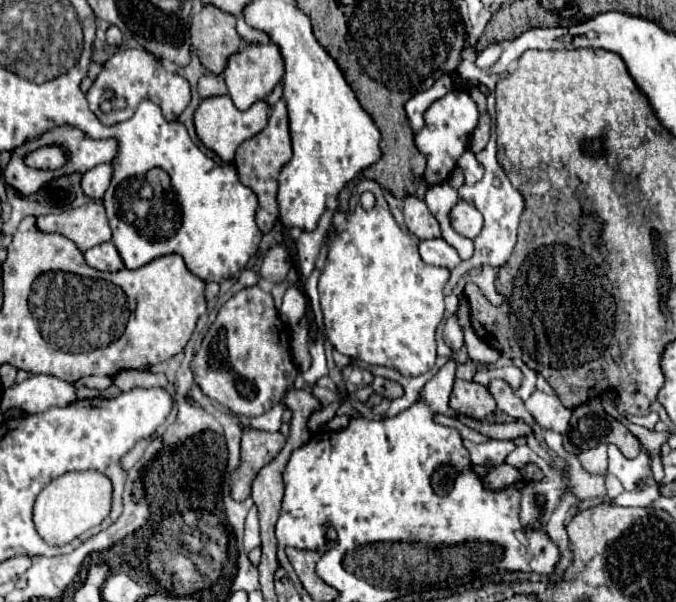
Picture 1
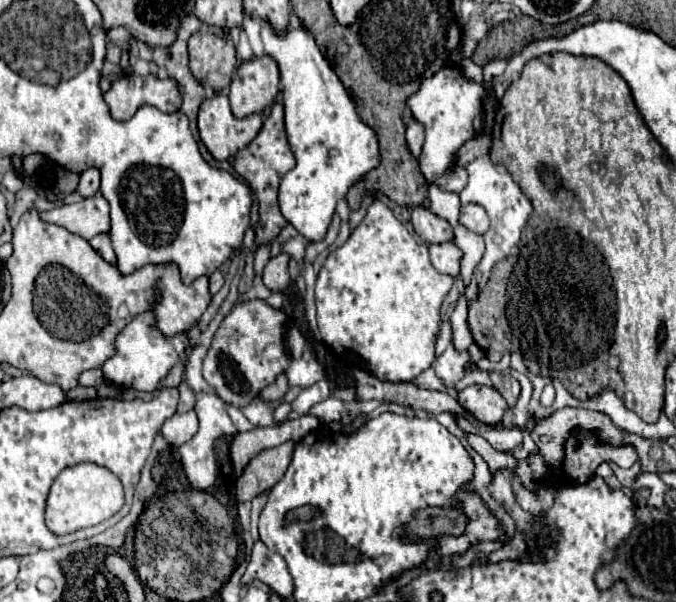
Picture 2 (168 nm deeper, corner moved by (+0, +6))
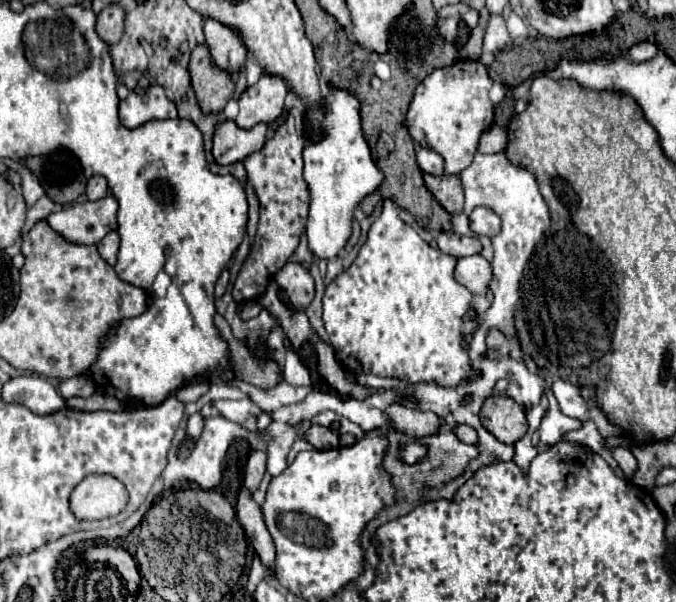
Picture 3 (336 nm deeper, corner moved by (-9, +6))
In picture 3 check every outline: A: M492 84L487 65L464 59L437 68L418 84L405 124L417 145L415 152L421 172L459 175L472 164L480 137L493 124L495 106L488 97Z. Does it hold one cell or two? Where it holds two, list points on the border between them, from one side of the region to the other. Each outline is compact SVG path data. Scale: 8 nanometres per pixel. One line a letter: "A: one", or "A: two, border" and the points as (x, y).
A: two, border (416, 144), (429, 145), (441, 155), (443, 173)

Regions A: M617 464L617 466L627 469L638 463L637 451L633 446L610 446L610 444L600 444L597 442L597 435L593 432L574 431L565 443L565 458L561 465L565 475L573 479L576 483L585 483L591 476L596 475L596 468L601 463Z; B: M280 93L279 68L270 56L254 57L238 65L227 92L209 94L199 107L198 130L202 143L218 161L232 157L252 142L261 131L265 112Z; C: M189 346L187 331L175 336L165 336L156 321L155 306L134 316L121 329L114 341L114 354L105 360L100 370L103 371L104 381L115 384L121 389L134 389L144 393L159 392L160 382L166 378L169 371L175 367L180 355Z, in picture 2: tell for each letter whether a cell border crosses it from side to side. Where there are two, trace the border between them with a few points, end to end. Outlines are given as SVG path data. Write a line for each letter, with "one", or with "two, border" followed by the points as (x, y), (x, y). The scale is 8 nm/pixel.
A: one
B: two, border (227, 92), (230, 111), (236, 117), (245, 117), (250, 113), (261, 112), (263, 114)
C: one

